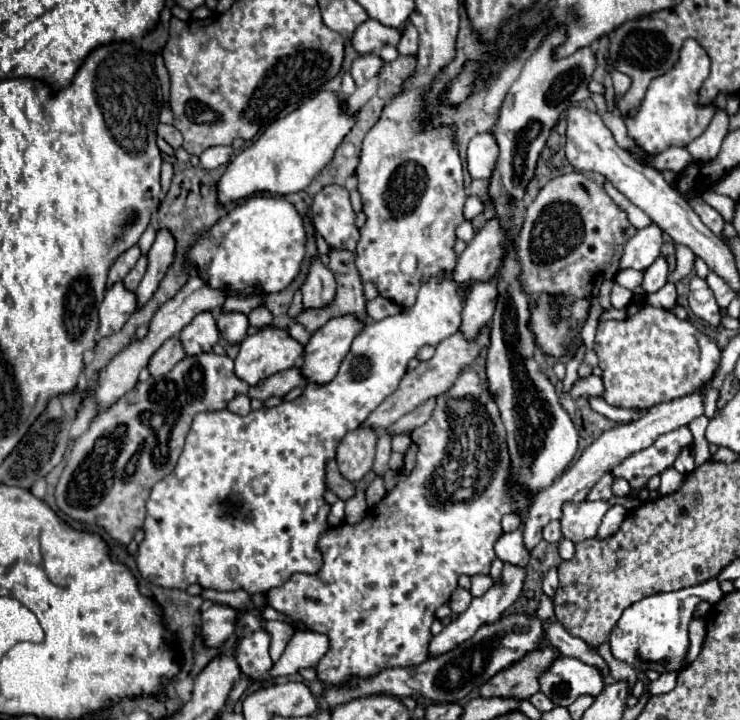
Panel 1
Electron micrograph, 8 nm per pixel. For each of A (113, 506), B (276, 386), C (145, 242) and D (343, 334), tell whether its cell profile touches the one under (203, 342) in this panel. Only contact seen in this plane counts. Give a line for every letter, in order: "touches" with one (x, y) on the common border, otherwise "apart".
A: touches (199, 353)
B: apart
C: apart
D: apart

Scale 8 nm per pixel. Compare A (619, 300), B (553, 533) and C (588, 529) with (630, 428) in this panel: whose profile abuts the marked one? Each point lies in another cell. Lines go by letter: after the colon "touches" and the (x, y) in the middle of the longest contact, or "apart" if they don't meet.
A: apart
B: touches (546, 524)
C: touches (569, 501)

